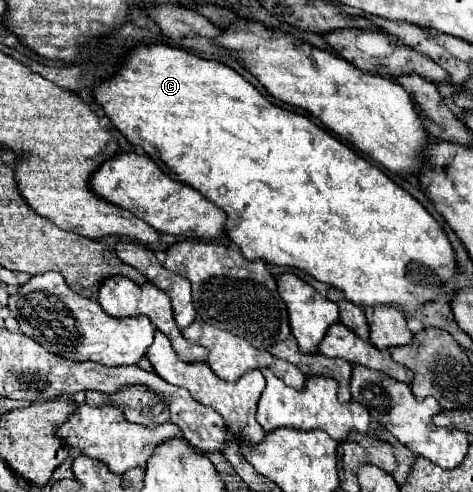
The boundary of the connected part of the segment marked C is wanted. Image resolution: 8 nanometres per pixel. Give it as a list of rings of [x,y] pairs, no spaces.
[[[163,43],[137,45],[129,51],[129,55],[125,55],[121,67],[115,69],[115,73],[109,79],[105,79],[93,87],[93,101],[105,111],[105,115],[111,119],[113,127],[117,131],[121,131],[131,145],[141,147],[155,163],[167,165],[171,179],[191,185],[203,197],[207,197],[211,203],[215,203],[217,207],[221,207],[227,213],[225,233],[241,249],[243,257],[249,261],[263,259],[273,265],[303,269],[309,275],[313,275],[317,281],[323,281],[335,289],[341,289],[347,295],[347,299],[359,307],[391,305],[401,311],[405,311],[405,309],[415,311],[423,303],[433,301],[439,295],[439,291],[437,291],[439,285],[449,283],[451,279],[457,279],[457,267],[455,267],[451,243],[449,243],[445,231],[439,227],[439,223],[425,211],[425,207],[417,199],[413,199],[405,189],[401,189],[397,183],[393,183],[375,165],[371,165],[369,161],[359,157],[353,149],[343,145],[339,139],[329,135],[325,129],[317,127],[311,119],[273,105],[251,83],[247,83],[237,71],[233,71],[231,67],[227,67],[219,61],[205,61],[201,57],[195,57],[195,55],[183,51],[183,49],[169,47]]]

